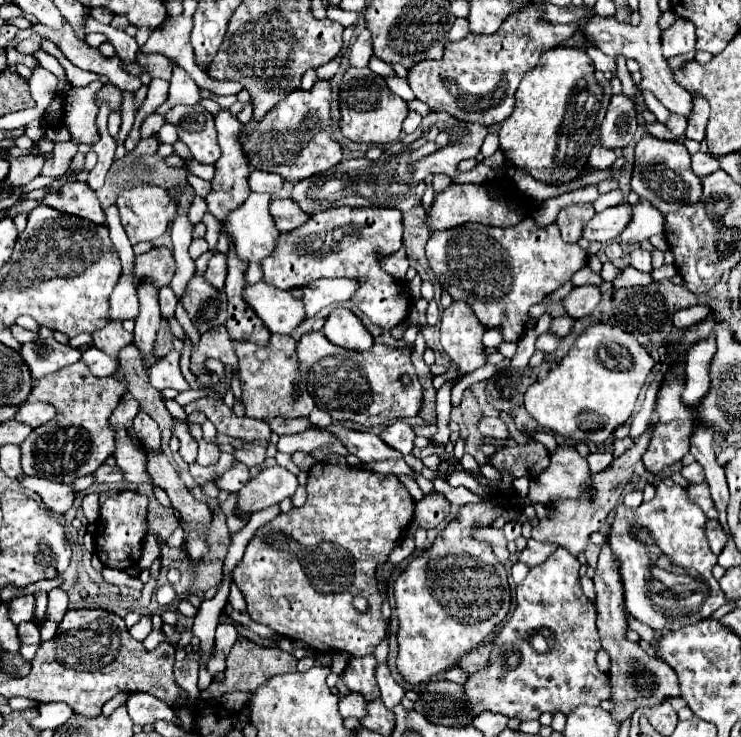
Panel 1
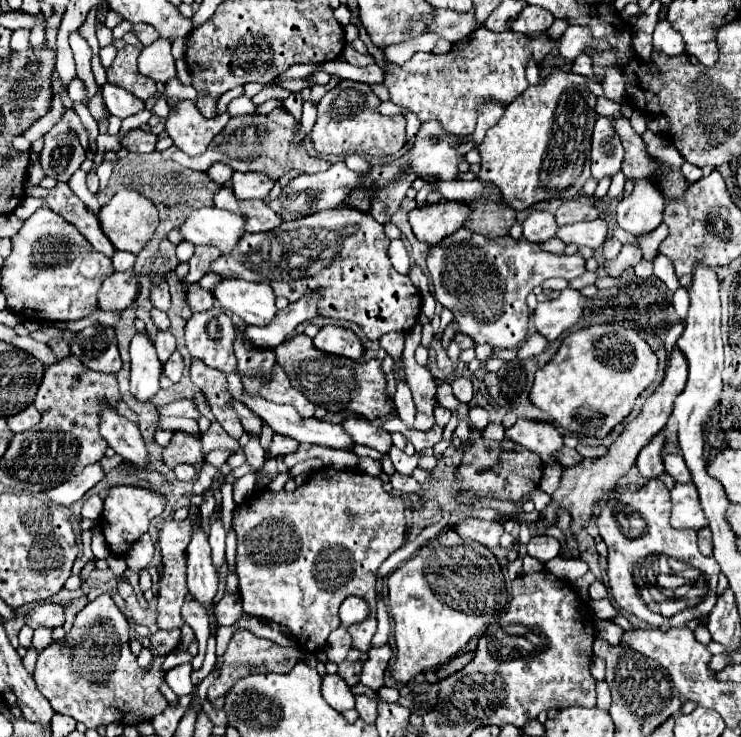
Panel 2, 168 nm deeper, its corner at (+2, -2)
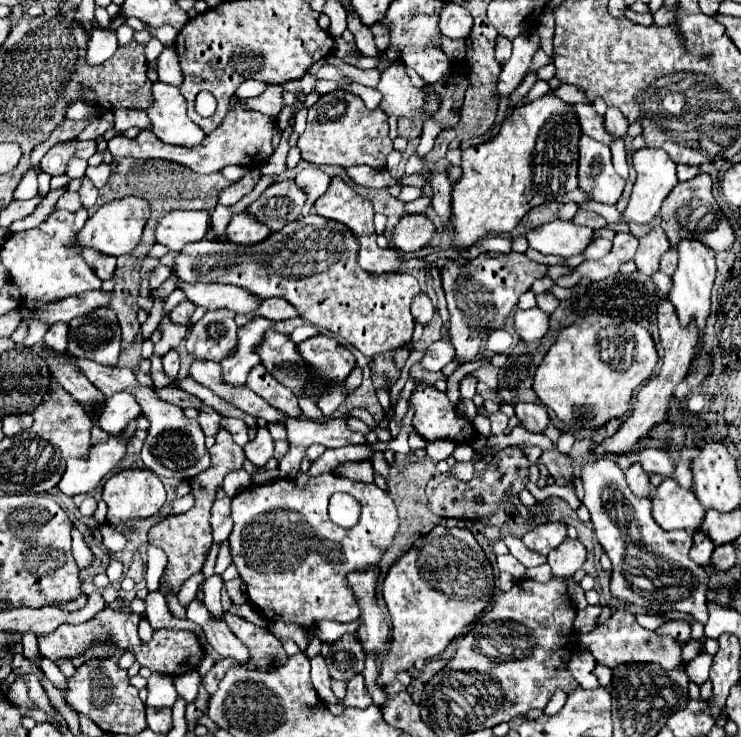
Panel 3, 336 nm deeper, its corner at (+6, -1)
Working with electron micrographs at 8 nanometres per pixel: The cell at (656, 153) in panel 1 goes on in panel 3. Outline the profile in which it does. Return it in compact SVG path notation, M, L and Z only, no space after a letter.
M577 103L575 105L575 113L577 113L577 119L581 123L581 129L583 129L583 135L589 135L593 139L599 139L607 145L613 145L619 137L609 133L605 129L605 117L601 117L593 105L587 105L587 103Z

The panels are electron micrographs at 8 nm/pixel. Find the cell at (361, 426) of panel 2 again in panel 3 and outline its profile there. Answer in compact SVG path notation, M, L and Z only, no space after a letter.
M329 417L323 421L313 419L287 419L287 437L289 451L279 461L281 477L293 479L299 473L299 463L305 455L305 449L313 443L321 443L325 447L345 447L345 445L365 445L365 437L357 431L351 431L345 417Z

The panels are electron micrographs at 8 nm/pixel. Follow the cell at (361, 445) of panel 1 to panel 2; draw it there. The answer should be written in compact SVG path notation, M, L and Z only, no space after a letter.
M227 372L225 374L227 378L227 392L239 400L241 404L245 404L251 412L255 412L259 418L263 418L263 422L267 422L273 432L277 434L283 434L283 436L289 436L293 440L297 440L299 444L303 442L309 442L309 444L321 444L321 446L327 446L327 448L339 448L339 450L349 450L351 446L351 440L347 438L347 434L343 434L343 428L339 424L333 424L333 422L323 422L323 420L317 420L317 418L303 418L293 406L289 404L275 404L275 402L269 402L261 396L251 396L247 394L247 390L243 388L243 380L237 372Z

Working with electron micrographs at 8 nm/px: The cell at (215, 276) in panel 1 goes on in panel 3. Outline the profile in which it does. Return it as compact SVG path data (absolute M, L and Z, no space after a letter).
M181 301L181 303L169 313L169 319L171 319L173 323L187 323L193 311L195 311L195 305L191 305L191 301Z

